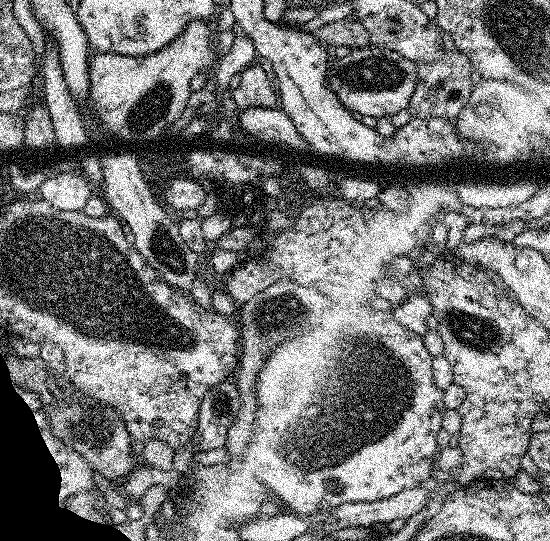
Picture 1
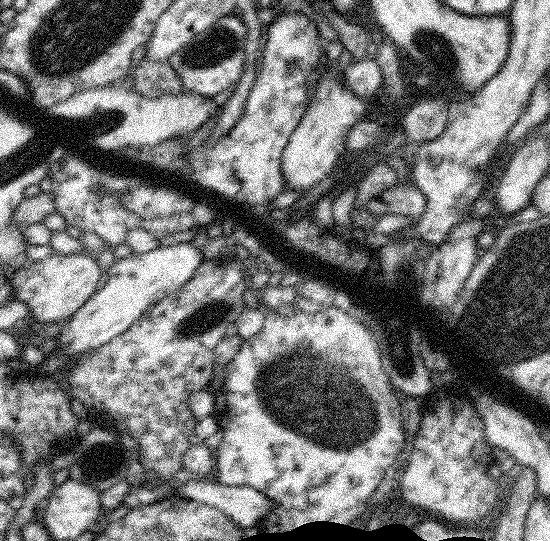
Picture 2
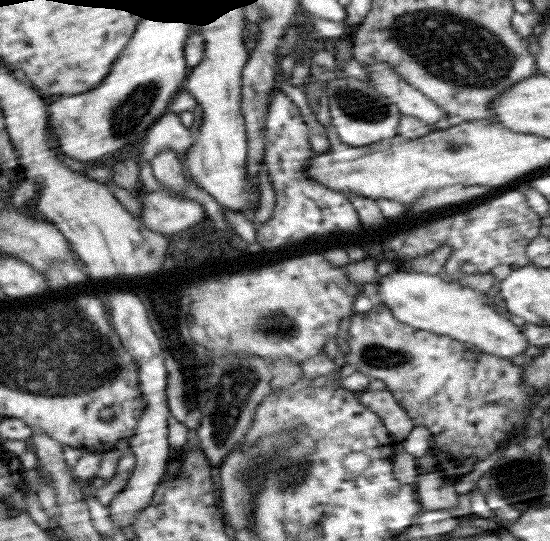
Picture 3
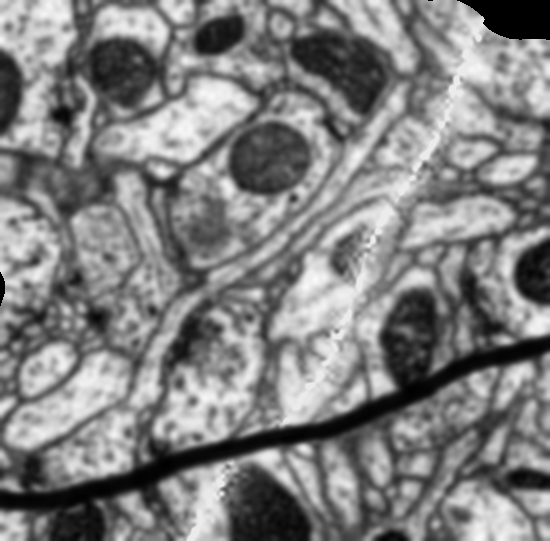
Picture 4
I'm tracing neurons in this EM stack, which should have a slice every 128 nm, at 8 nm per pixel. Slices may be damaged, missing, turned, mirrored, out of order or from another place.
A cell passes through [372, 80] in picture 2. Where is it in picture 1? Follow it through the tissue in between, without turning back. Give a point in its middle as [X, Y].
[262, 125]

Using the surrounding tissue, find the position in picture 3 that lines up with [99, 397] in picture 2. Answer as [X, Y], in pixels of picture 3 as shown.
[514, 414]

